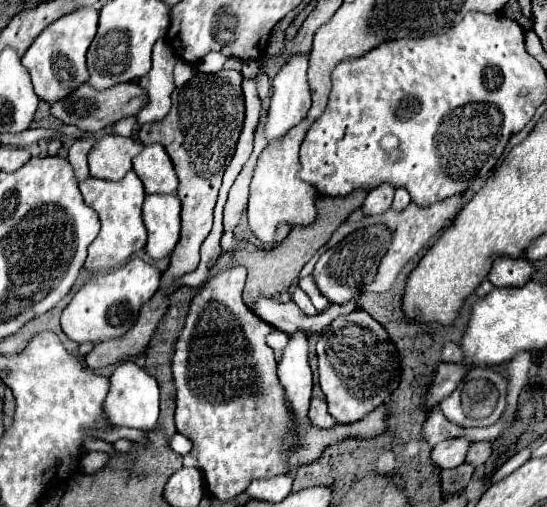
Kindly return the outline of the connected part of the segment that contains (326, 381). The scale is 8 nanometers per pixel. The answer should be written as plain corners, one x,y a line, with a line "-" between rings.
363,309
337,317
317,341
319,383
329,403
329,413
337,423
357,423
385,403
397,389
401,361
385,329

